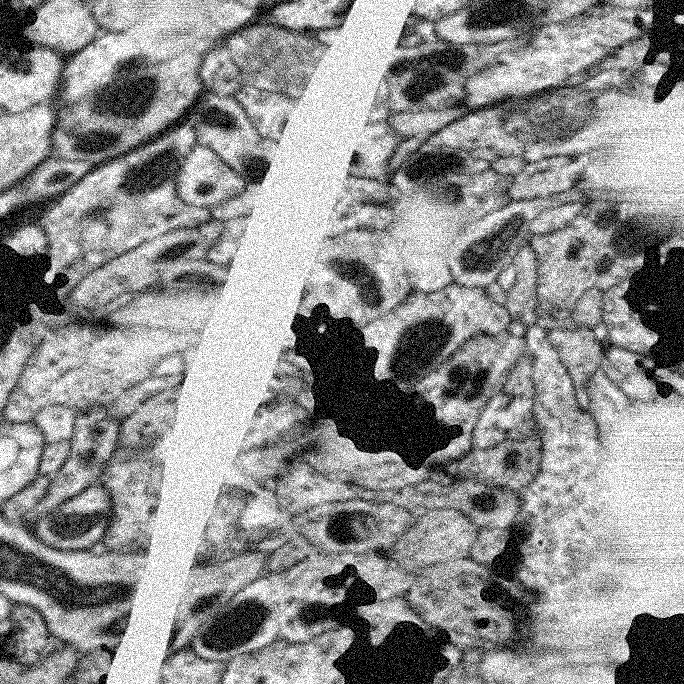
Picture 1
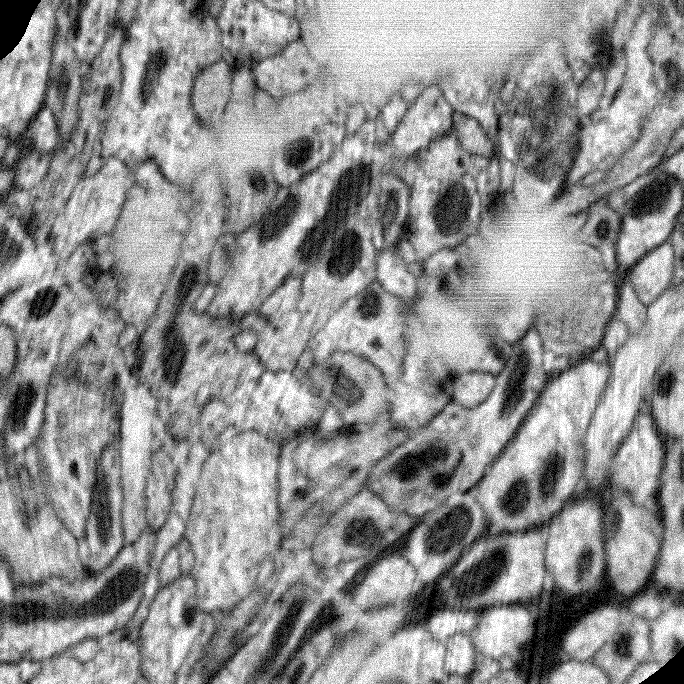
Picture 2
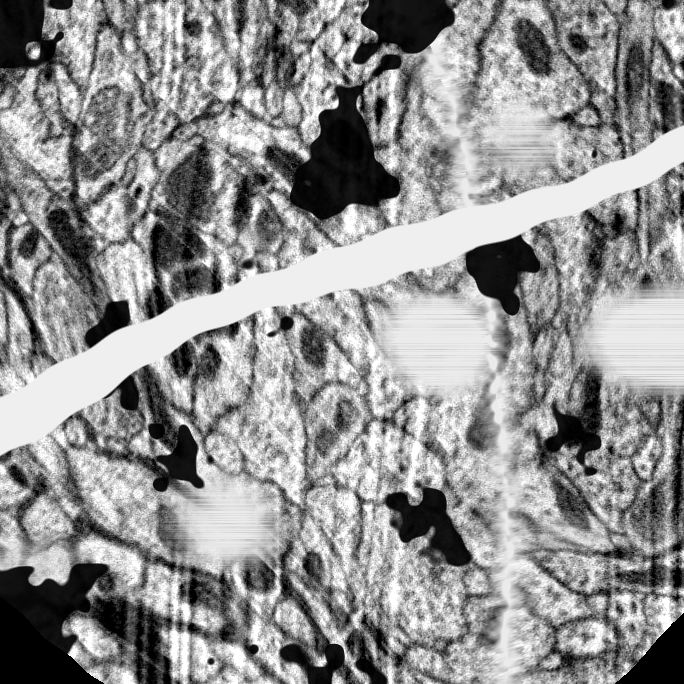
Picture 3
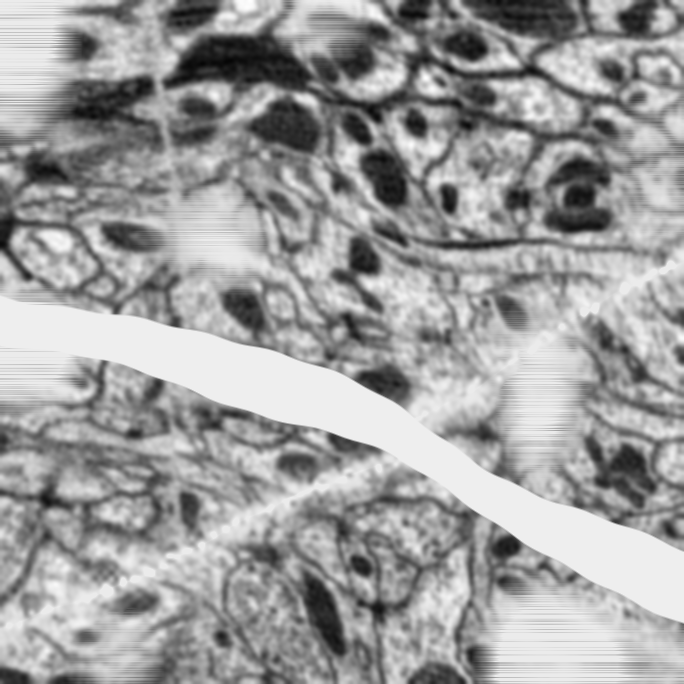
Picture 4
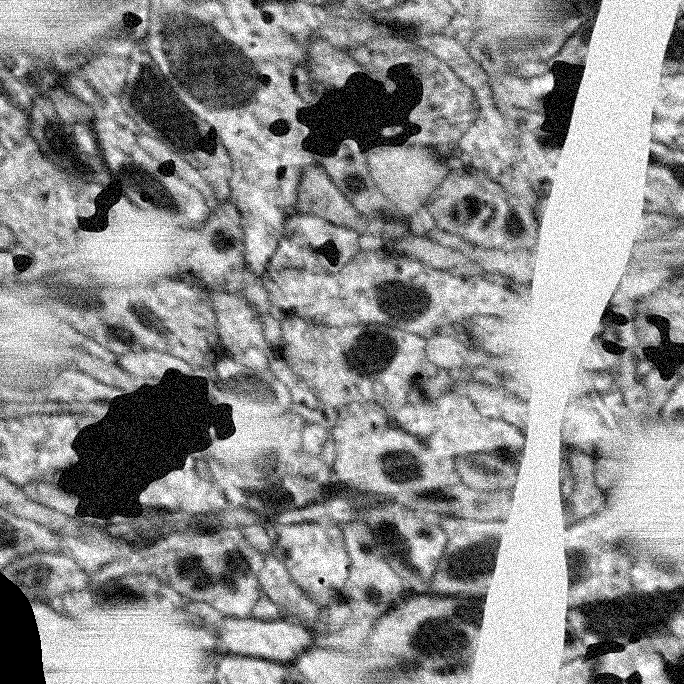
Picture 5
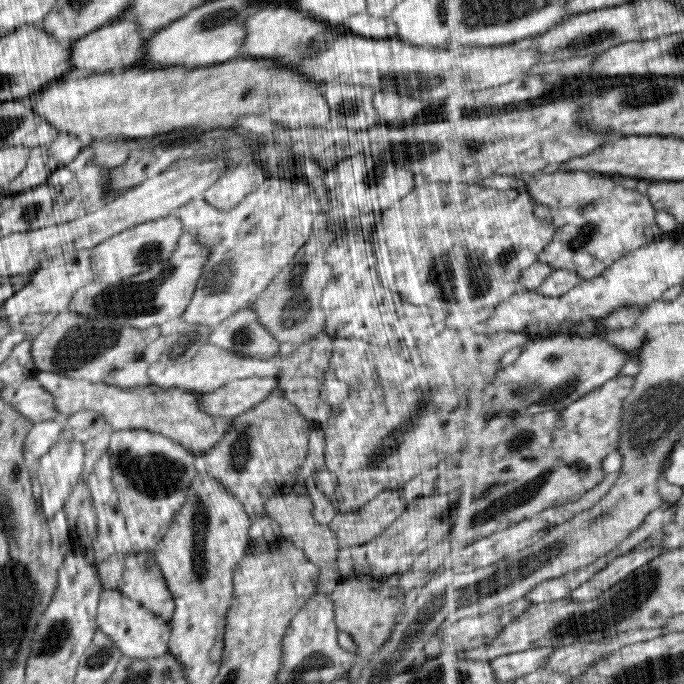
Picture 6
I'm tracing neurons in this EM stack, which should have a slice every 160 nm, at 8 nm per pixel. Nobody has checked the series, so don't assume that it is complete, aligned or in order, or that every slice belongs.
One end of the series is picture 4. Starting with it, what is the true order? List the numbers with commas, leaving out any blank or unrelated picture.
4, 5, 1, 2, 3, 6

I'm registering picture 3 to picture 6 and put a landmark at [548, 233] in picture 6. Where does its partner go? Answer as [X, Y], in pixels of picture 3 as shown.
[455, 623]

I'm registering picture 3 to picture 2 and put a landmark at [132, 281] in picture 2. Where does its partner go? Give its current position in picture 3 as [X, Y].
[562, 278]

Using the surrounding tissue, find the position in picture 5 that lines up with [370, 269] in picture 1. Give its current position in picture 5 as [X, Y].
[368, 451]

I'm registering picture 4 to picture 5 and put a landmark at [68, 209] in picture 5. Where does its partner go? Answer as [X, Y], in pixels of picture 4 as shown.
[615, 613]

